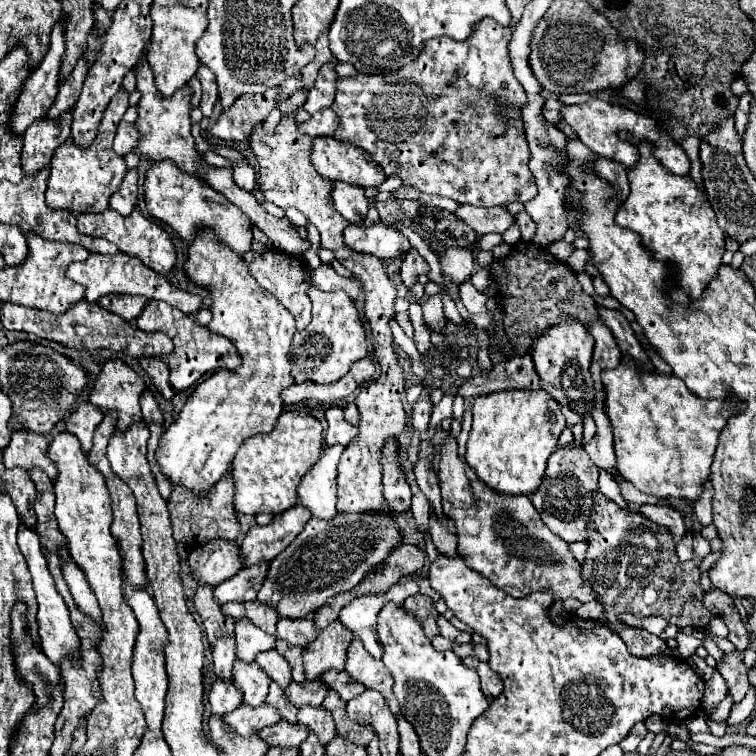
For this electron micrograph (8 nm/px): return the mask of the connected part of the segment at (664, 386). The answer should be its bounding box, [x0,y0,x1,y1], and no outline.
[602,354,730,500]

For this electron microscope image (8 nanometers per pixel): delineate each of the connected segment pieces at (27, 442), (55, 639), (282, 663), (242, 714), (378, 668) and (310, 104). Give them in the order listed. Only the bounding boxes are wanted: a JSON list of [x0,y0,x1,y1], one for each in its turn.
[[4,432,58,480],[18,526,80,664],[256,650,292,688],[222,704,280,736],[346,638,398,714],[304,58,338,114]]

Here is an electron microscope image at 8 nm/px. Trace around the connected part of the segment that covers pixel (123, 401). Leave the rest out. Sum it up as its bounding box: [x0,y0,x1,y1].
[90,360,146,430]

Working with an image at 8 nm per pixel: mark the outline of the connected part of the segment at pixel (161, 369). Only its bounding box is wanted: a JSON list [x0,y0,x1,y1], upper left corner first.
[140,356,174,400]

